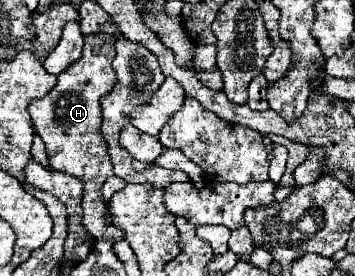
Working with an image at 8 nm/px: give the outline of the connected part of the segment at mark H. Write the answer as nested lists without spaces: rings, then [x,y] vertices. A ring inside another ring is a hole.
[[[109,17],[99,27],[99,33],[85,35],[83,53],[63,73],[57,75],[57,85],[43,97],[29,105],[29,115],[35,133],[47,147],[47,161],[51,169],[75,175],[83,183],[83,227],[95,239],[123,241],[123,229],[115,227],[107,217],[107,203],[101,197],[101,187],[113,175],[113,163],[107,153],[107,141],[101,135],[101,97],[111,93],[117,83],[117,73],[111,67],[115,57],[115,41],[121,37],[119,25]]]

